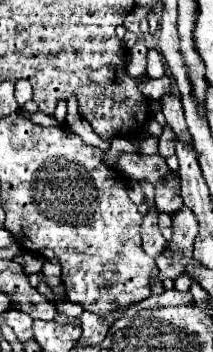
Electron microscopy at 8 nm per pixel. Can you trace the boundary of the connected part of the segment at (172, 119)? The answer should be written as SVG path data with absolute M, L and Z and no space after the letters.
M171 90L163 96L163 114L165 114L167 124L173 128L177 140L193 148L193 138L189 136L189 128L185 124L185 112L181 108L181 100Z

